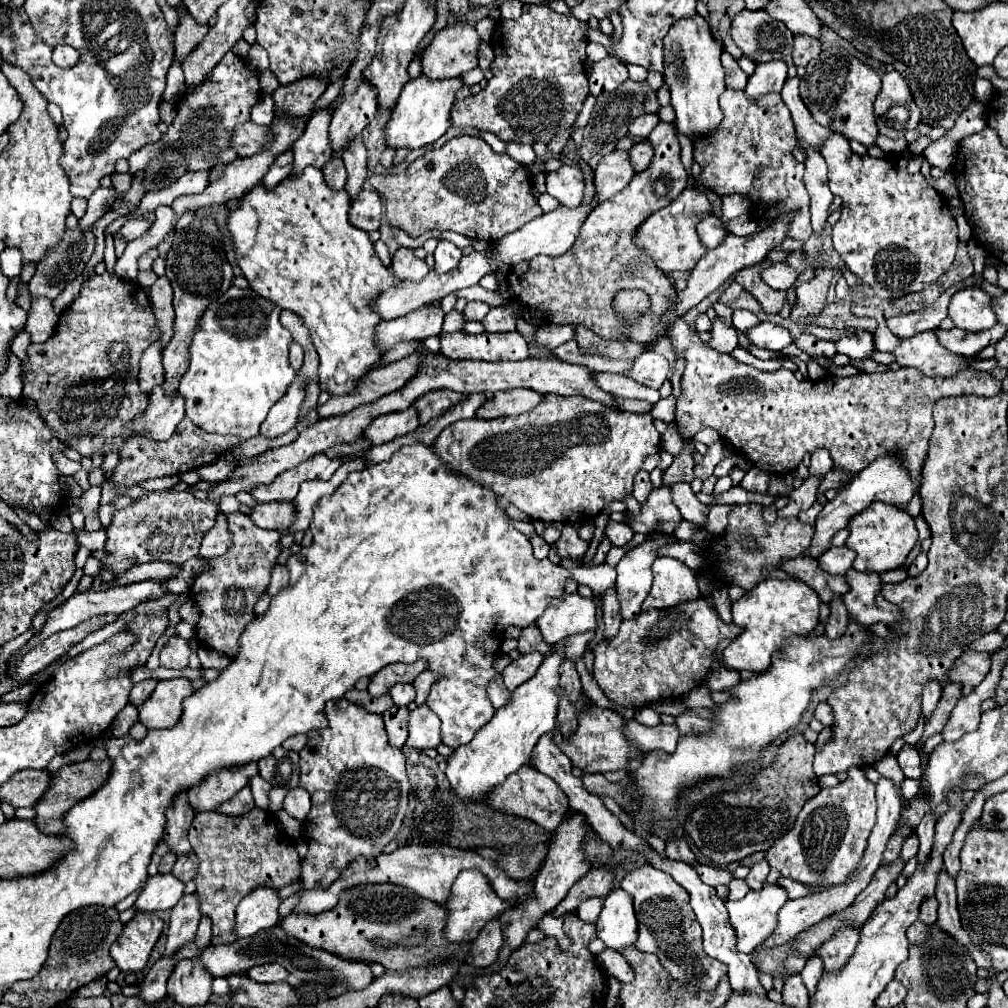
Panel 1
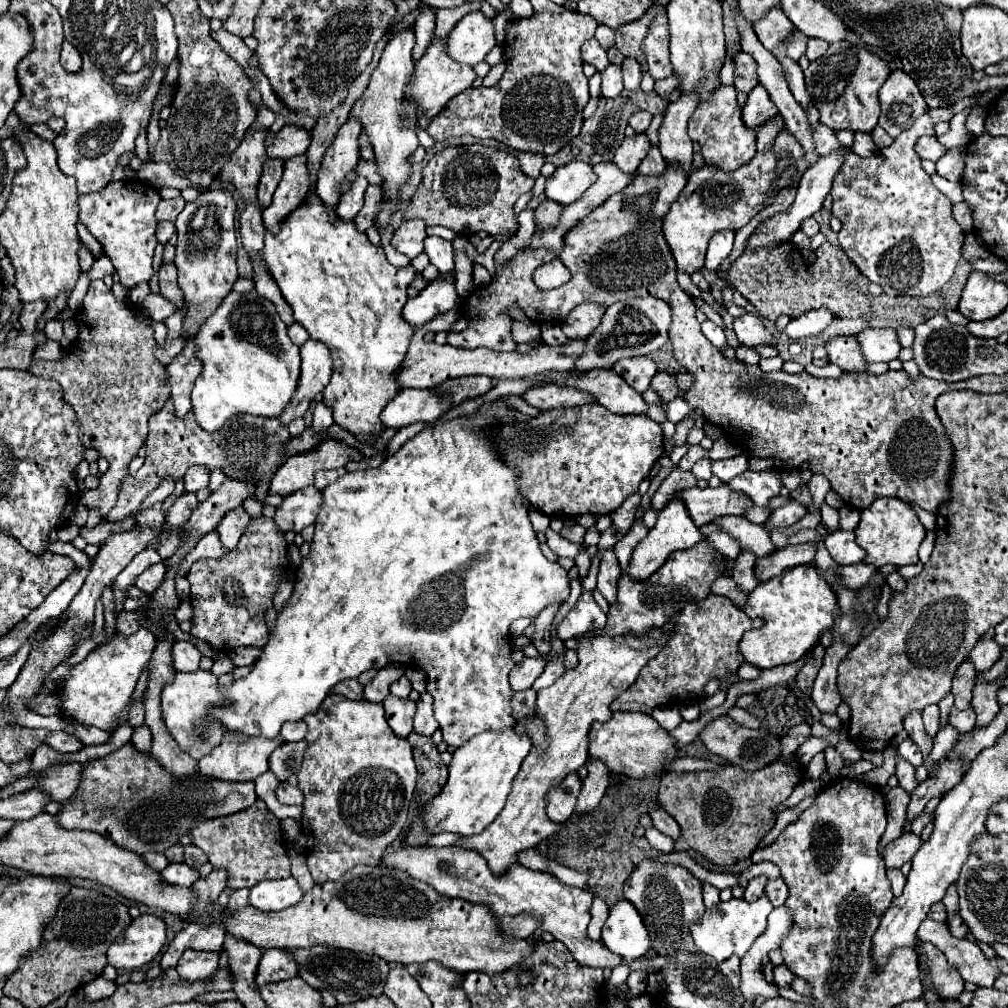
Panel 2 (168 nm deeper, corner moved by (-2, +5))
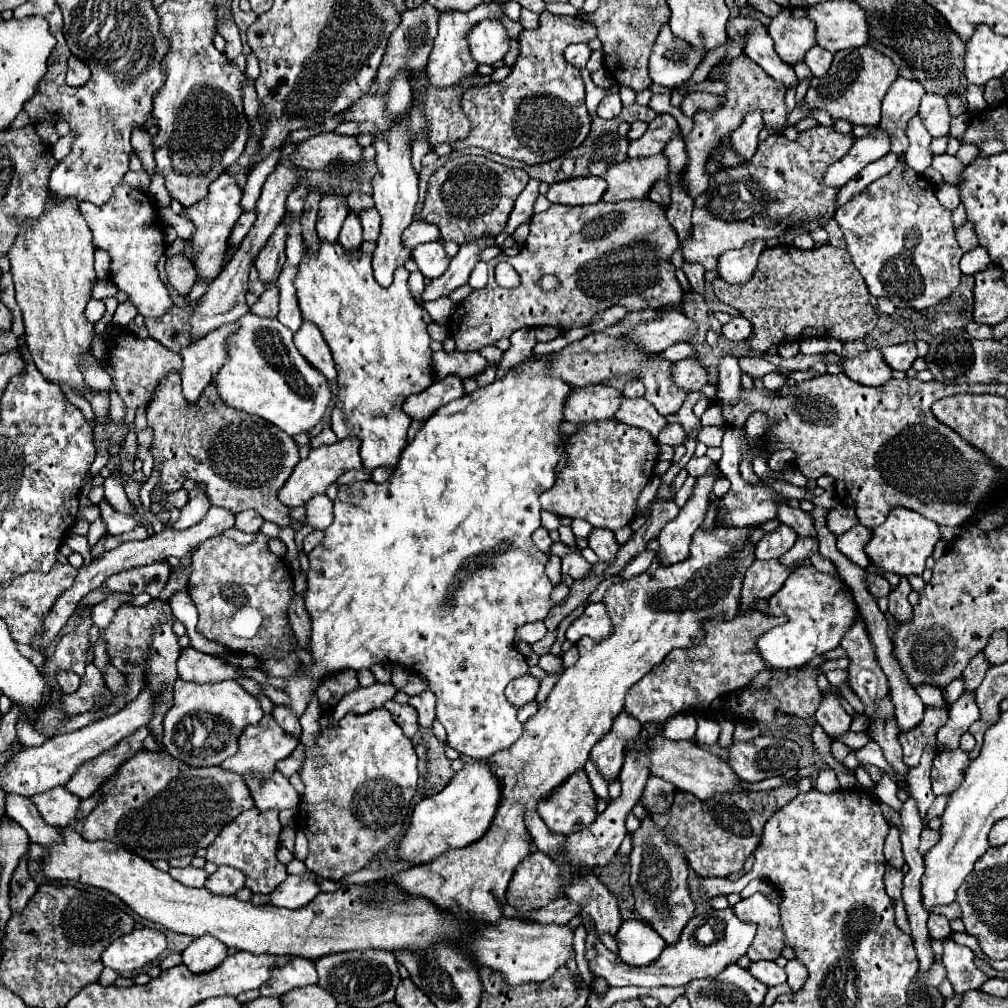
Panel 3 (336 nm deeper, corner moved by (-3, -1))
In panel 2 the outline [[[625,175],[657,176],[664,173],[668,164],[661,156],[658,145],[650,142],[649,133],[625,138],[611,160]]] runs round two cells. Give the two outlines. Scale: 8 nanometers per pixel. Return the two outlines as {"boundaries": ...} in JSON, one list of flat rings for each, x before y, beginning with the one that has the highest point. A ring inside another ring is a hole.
{"boundaries":[[[649,133,625,138,621,145,617,147,610,161,617,165,617,168,622,172,625,172,625,175,635,176,641,160,647,156,651,144]],[[651,144,647,156,639,164,637,174,657,176,664,173,666,167,668,167,668,164,665,162,665,158,661,156,658,145]]]}

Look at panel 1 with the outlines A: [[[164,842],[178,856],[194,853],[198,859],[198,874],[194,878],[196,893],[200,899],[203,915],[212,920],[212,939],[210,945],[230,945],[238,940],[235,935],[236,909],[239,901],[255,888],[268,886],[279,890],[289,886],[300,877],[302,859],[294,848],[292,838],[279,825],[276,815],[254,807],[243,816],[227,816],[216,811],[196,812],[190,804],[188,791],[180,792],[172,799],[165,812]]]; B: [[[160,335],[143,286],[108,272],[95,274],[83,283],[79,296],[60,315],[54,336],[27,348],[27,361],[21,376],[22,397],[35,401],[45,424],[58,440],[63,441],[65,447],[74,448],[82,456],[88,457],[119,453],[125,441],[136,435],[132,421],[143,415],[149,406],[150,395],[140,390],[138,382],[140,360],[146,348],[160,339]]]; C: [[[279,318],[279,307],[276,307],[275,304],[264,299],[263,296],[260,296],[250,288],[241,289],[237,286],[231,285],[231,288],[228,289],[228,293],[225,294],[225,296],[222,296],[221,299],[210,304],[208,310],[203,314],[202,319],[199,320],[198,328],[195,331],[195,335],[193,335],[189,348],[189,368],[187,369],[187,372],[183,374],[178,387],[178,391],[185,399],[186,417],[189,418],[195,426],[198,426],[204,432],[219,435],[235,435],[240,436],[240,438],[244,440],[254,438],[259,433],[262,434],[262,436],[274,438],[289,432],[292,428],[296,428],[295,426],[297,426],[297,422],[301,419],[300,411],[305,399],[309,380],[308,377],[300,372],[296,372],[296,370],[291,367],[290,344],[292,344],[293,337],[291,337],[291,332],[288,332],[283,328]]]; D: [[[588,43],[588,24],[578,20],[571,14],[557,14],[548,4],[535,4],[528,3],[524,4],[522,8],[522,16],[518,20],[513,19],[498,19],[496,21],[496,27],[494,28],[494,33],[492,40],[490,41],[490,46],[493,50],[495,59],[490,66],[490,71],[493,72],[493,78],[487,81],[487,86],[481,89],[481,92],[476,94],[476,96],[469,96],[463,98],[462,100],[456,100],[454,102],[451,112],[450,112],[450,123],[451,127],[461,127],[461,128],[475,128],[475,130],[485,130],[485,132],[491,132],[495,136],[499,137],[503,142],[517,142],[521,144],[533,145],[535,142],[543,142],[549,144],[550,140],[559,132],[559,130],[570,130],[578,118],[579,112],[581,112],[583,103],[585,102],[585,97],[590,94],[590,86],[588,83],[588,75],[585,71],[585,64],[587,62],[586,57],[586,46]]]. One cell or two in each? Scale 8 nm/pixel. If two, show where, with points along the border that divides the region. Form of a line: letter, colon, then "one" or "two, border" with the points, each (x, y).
A: two, border (196, 812), (187, 830), (187, 839), (193, 852)
B: one
C: two, border (297, 372), (286, 388), (285, 393), (267, 412), (266, 418), (260, 424), (260, 432)
D: one

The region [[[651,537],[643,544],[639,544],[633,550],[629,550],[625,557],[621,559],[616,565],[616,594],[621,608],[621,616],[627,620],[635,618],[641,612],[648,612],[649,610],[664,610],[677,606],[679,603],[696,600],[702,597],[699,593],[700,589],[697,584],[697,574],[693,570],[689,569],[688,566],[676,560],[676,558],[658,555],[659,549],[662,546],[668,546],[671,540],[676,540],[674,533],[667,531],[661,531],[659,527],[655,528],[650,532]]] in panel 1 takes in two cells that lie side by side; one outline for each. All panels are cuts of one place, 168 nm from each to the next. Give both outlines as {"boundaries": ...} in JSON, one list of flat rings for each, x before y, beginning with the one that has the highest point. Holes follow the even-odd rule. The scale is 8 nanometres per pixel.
{"boundaries":[[[659,527,650,532,651,537,633,550,616,565,616,594,621,608,621,616,627,620,642,612,641,604,651,591,653,584,652,564,658,558,662,546,676,540,674,533,661,531]],[[658,555,652,564,653,584,641,604,642,612,664,610,702,597,697,574,676,558]]]}

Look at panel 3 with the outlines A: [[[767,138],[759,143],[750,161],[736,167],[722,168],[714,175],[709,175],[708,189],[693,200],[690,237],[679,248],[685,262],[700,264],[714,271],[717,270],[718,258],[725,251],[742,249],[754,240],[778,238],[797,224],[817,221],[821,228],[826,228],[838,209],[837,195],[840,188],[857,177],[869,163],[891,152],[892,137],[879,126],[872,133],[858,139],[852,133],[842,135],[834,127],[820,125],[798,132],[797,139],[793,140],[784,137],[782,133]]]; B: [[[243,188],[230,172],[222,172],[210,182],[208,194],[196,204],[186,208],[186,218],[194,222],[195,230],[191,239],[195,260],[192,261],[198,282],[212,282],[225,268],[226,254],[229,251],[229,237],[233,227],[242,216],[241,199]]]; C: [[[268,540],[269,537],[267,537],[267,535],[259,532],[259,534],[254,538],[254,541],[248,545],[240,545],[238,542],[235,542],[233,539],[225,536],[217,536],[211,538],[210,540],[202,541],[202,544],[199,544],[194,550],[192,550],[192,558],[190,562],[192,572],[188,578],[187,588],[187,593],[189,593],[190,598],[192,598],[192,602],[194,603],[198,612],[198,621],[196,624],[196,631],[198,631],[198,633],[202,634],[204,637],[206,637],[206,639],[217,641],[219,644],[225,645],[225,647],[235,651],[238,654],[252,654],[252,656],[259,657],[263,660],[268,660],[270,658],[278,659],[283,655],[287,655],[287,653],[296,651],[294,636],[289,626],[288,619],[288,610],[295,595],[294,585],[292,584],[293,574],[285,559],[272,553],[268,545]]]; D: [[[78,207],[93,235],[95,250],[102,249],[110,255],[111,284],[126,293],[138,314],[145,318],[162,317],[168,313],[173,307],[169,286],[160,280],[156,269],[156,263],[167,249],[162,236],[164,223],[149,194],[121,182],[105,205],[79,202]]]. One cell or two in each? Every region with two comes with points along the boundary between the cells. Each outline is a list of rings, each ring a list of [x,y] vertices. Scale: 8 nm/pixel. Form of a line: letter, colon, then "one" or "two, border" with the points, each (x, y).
A: two, border (856, 137), (851, 147), (823, 174), (822, 181), (825, 184), (839, 188)
B: one
C: one
D: one

